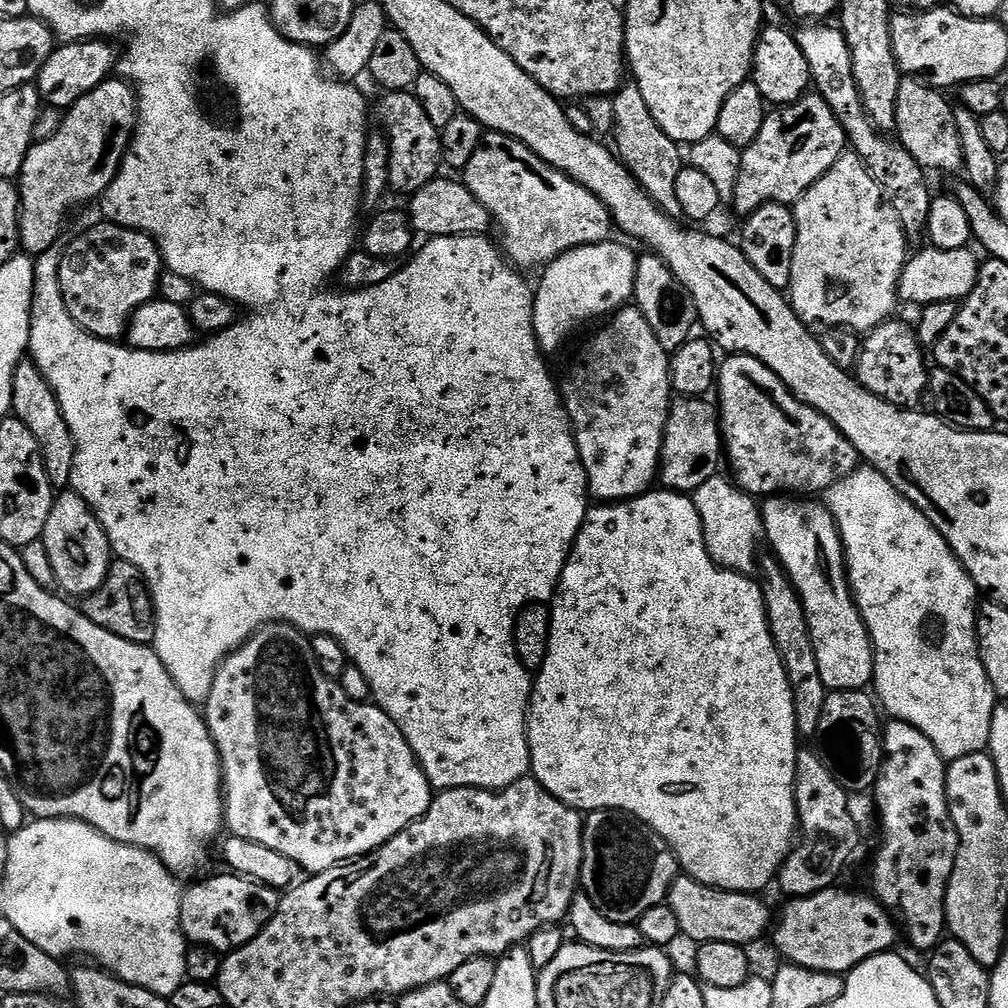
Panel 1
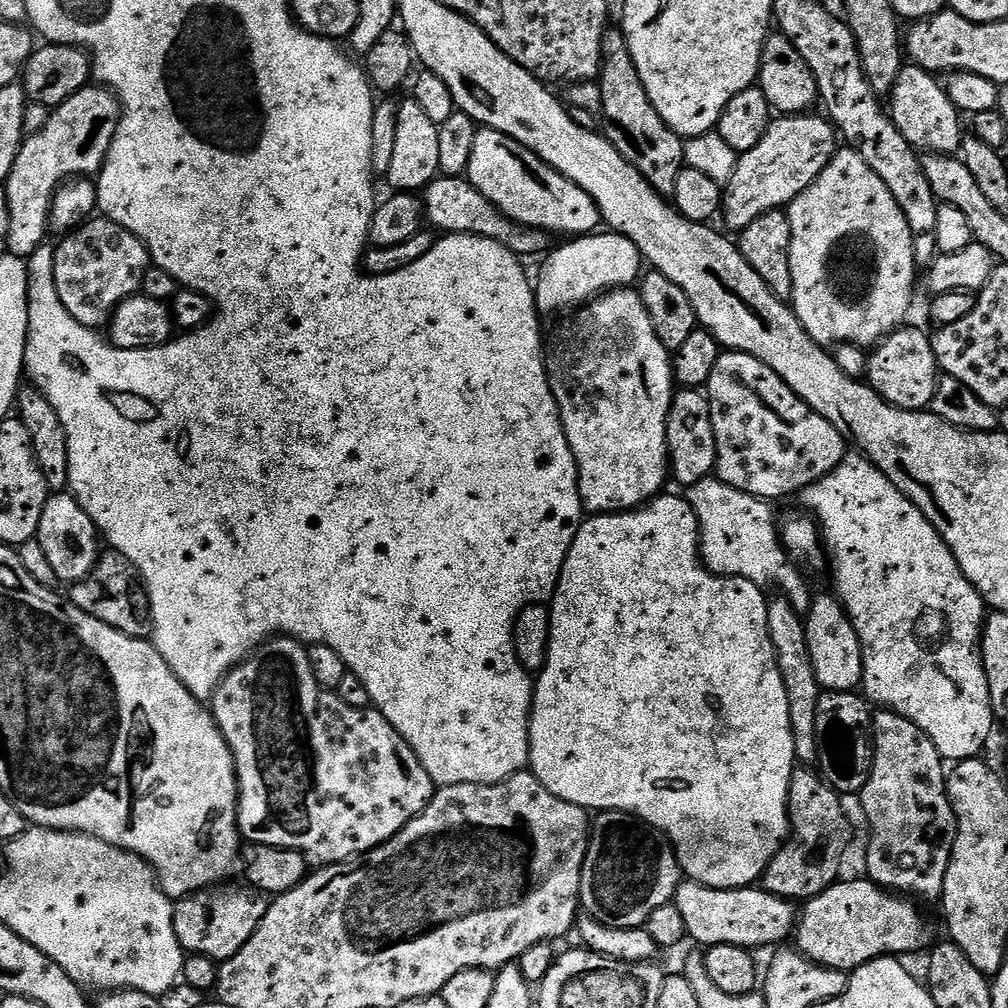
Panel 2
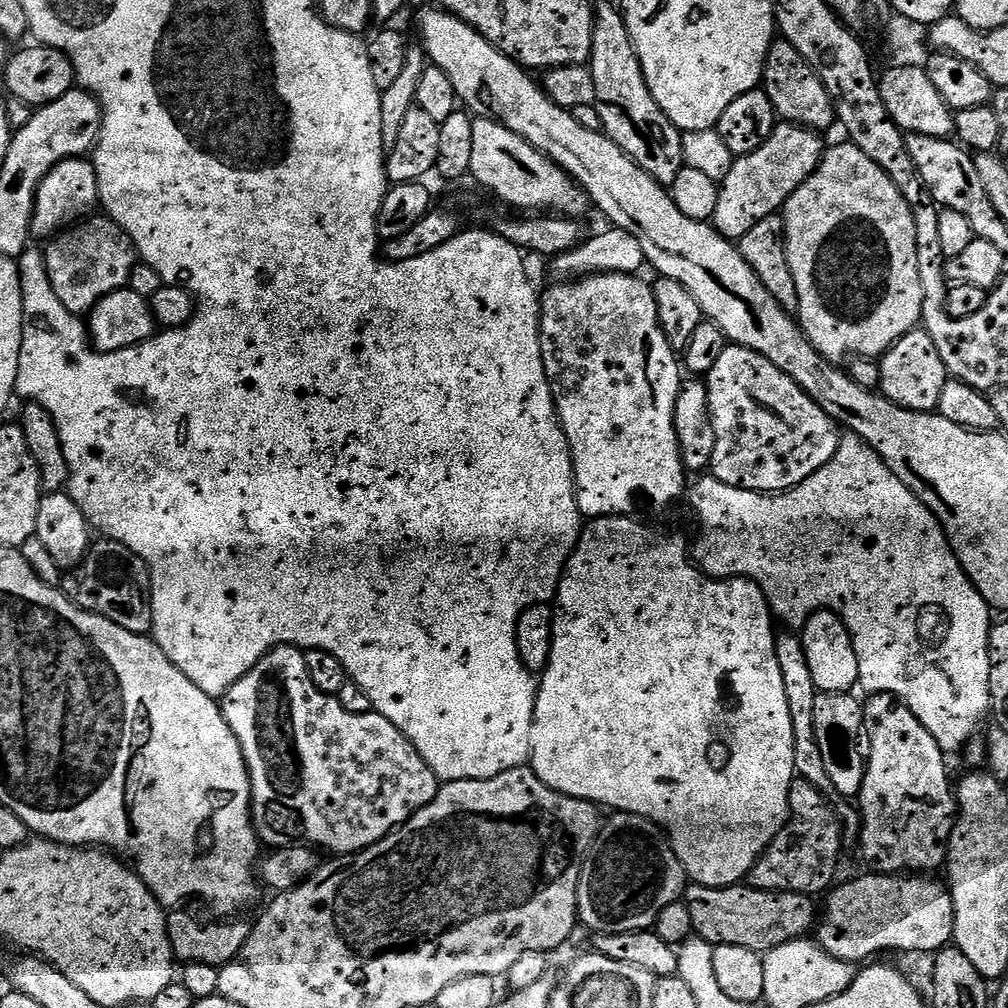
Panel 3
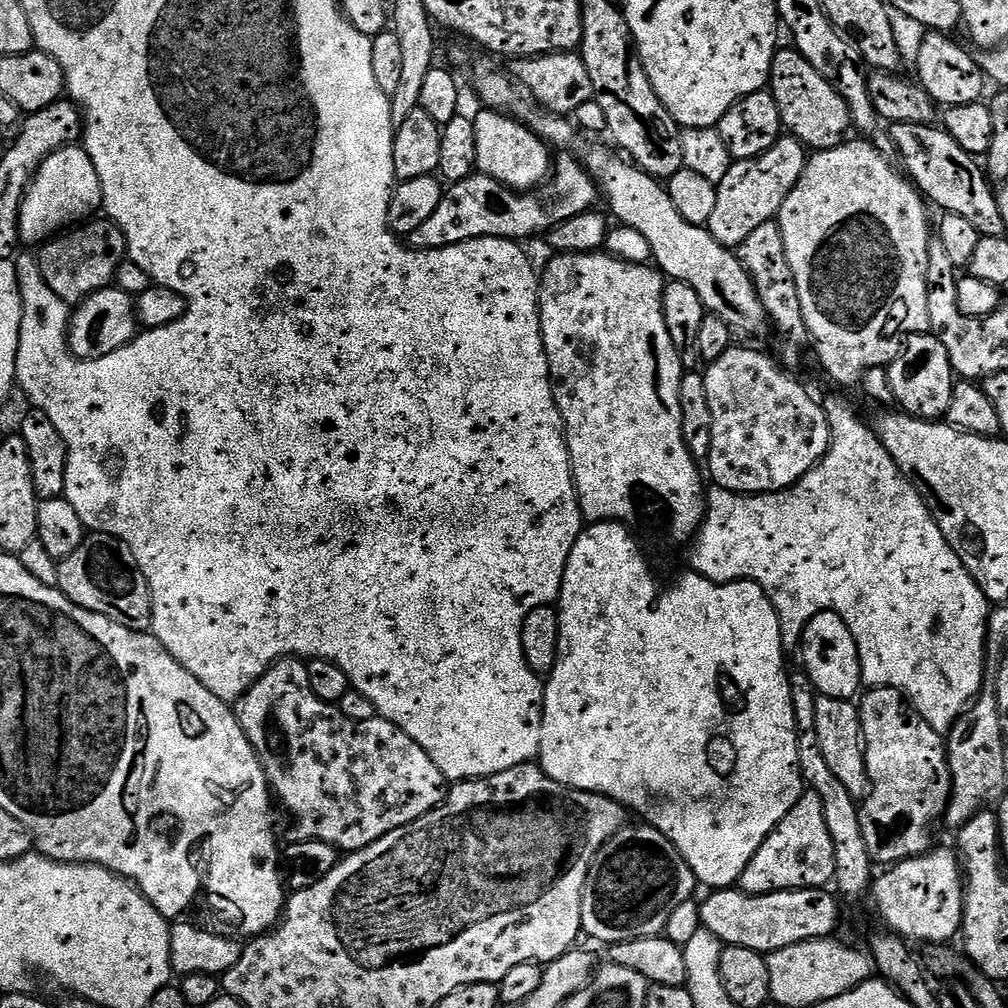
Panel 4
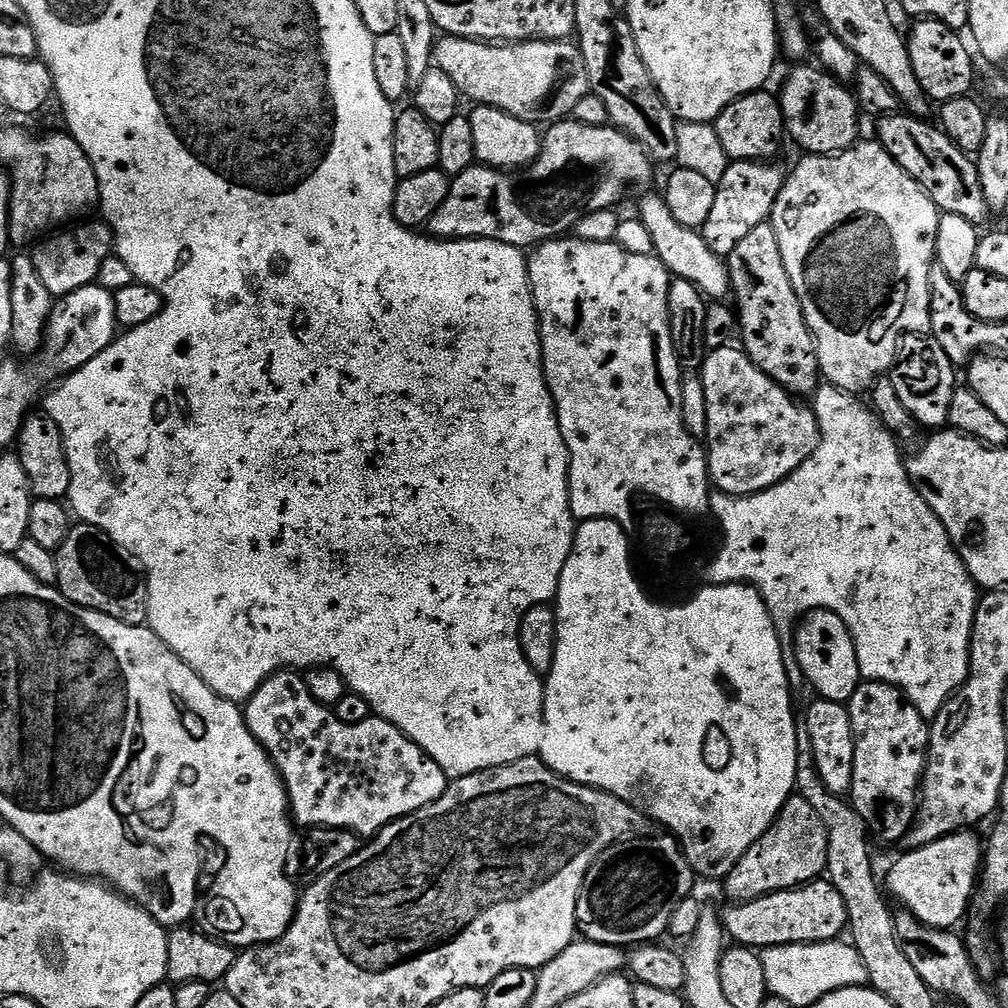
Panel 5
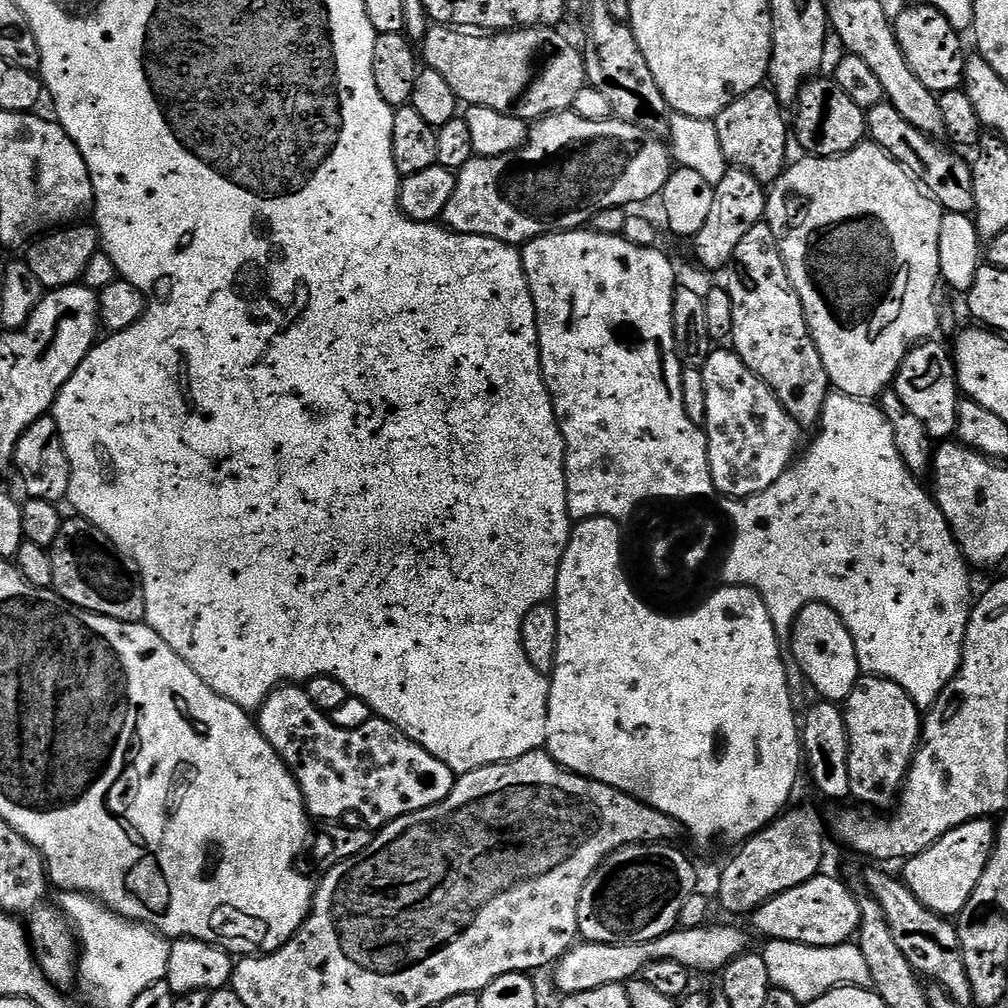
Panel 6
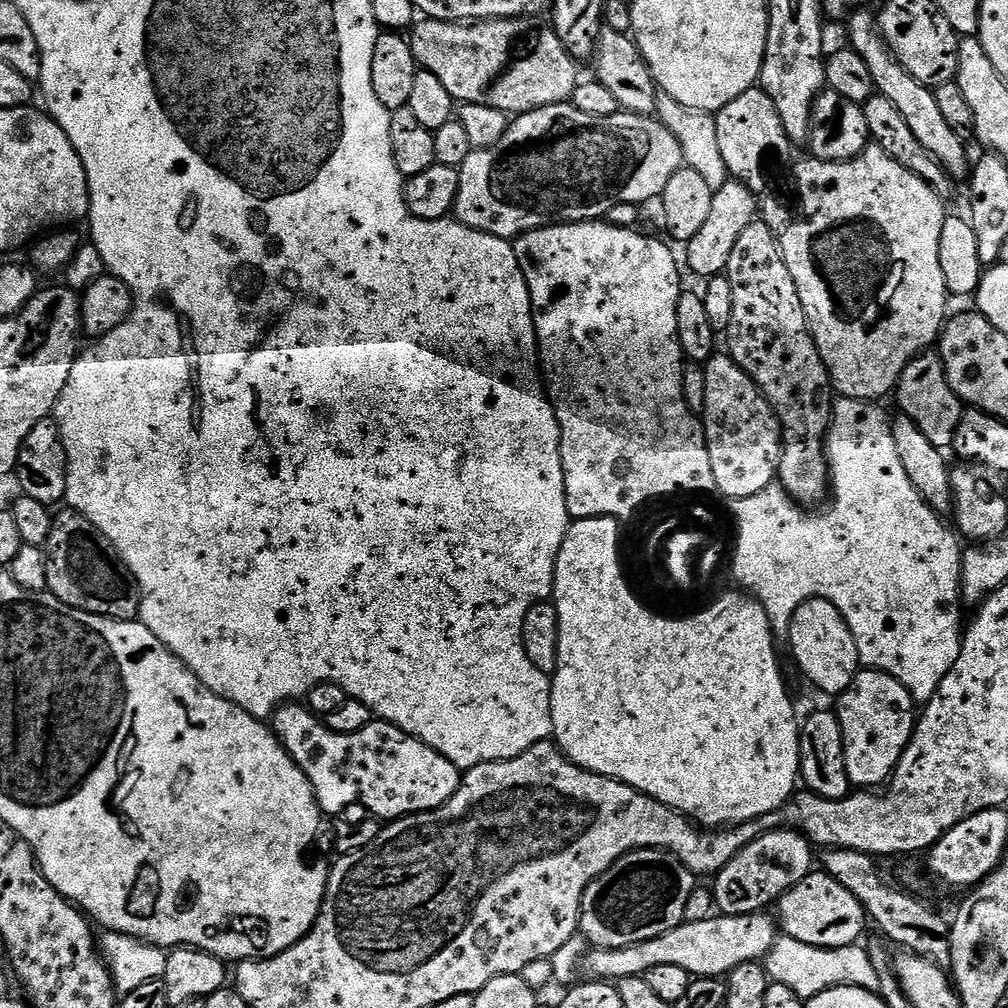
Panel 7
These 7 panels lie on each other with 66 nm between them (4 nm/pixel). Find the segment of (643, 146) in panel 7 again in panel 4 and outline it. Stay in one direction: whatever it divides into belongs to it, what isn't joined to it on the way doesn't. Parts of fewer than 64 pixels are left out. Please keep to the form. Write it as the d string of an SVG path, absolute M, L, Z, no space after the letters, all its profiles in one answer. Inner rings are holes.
M572 154L561 155L564 157L557 164L555 161L554 174L531 190L508 188L483 174L473 174L457 184L448 184L438 202L438 210L434 210L418 230L409 234L407 247L425 252L487 236L524 242L527 236L536 236L539 232L540 235L547 234L554 226L589 211L595 205L592 203L596 196L598 200L598 185L579 159L568 155Z

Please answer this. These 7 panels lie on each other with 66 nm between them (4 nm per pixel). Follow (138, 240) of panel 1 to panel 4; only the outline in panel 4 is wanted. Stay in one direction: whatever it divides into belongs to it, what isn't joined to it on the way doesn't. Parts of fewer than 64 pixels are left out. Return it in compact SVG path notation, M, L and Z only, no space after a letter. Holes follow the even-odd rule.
M89 218L79 226L69 227L53 236L39 252L38 276L43 287L45 284L62 303L75 306L115 281L116 271L124 263L128 247L118 225L107 218Z

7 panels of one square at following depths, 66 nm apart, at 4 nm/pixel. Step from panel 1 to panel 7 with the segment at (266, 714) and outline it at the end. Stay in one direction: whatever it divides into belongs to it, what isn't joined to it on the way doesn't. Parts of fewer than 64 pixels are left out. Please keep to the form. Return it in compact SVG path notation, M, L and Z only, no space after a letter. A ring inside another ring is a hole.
M289 702L277 708L270 720L270 727L275 732L280 744L294 758L296 765L306 774L314 790L320 811L325 817L339 817L339 812L361 804L369 817L380 822L401 820L403 816L413 816L415 812L429 812L443 804L458 790L461 769L458 769L438 750L426 746L426 742L415 740L398 726L388 724L376 718L362 730L354 734L338 734L328 728L327 723L303 703Z

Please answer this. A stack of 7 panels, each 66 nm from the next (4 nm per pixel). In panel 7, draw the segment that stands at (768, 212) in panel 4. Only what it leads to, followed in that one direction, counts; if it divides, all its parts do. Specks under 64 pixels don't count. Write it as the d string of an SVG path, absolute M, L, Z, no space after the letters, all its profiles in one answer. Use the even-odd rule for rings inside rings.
M731 178L722 187L713 191L710 214L702 230L698 230L698 234L694 234L694 238L686 242L688 268L694 275L711 278L727 273L730 253L738 243L738 237L742 235L742 230L746 230L746 226L750 226L752 221L757 219L756 200L757 193L750 191L742 181Z

